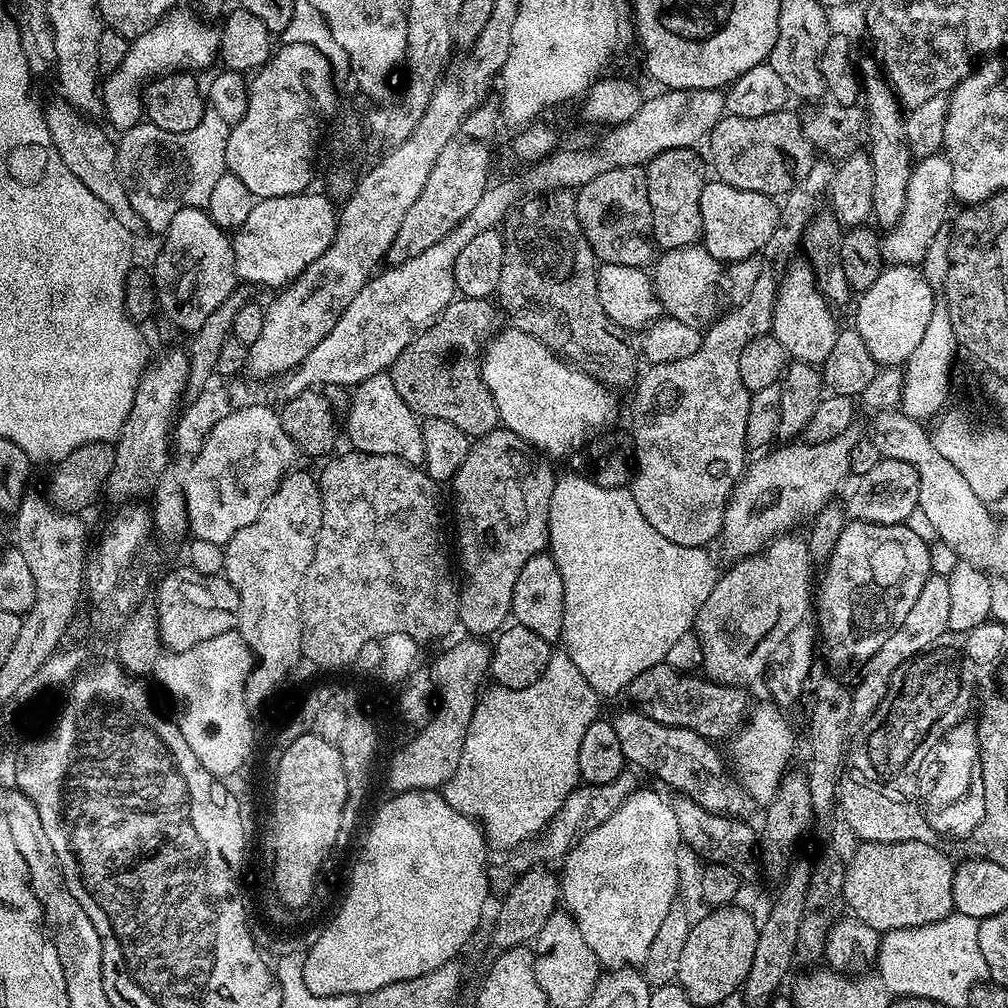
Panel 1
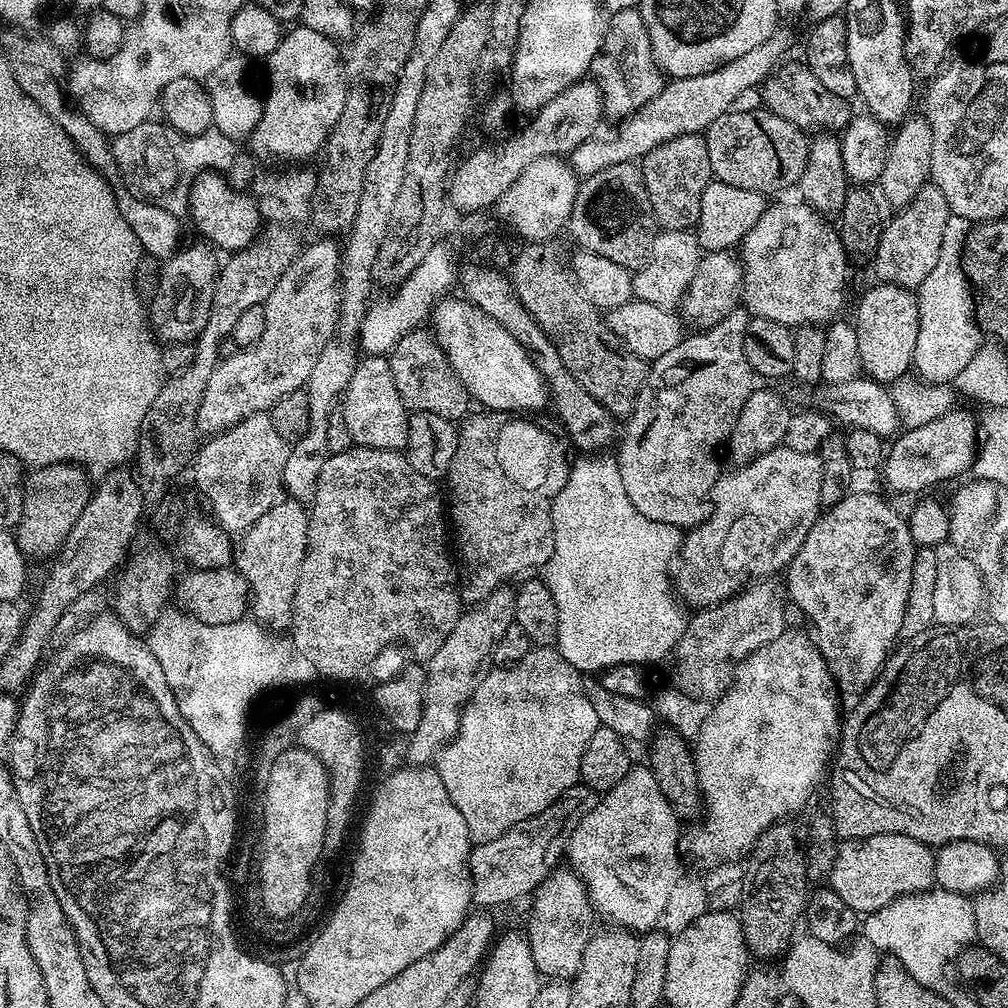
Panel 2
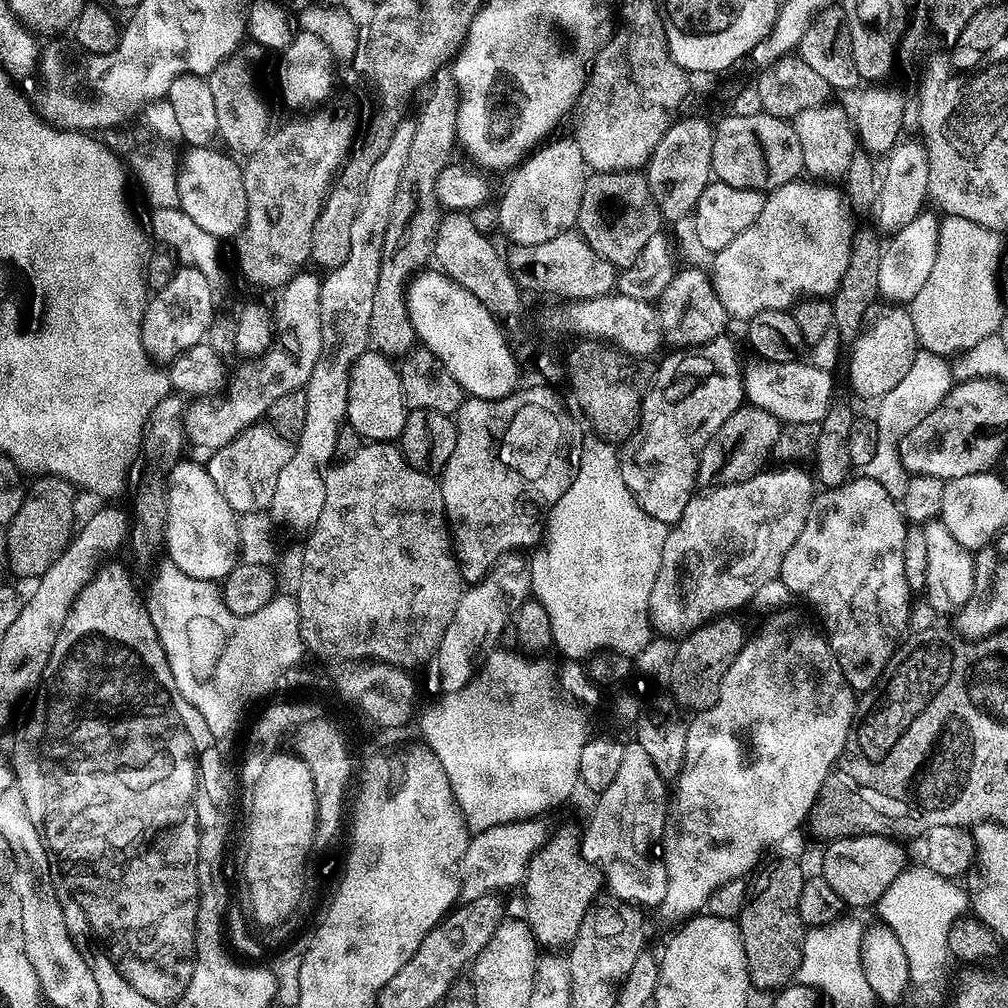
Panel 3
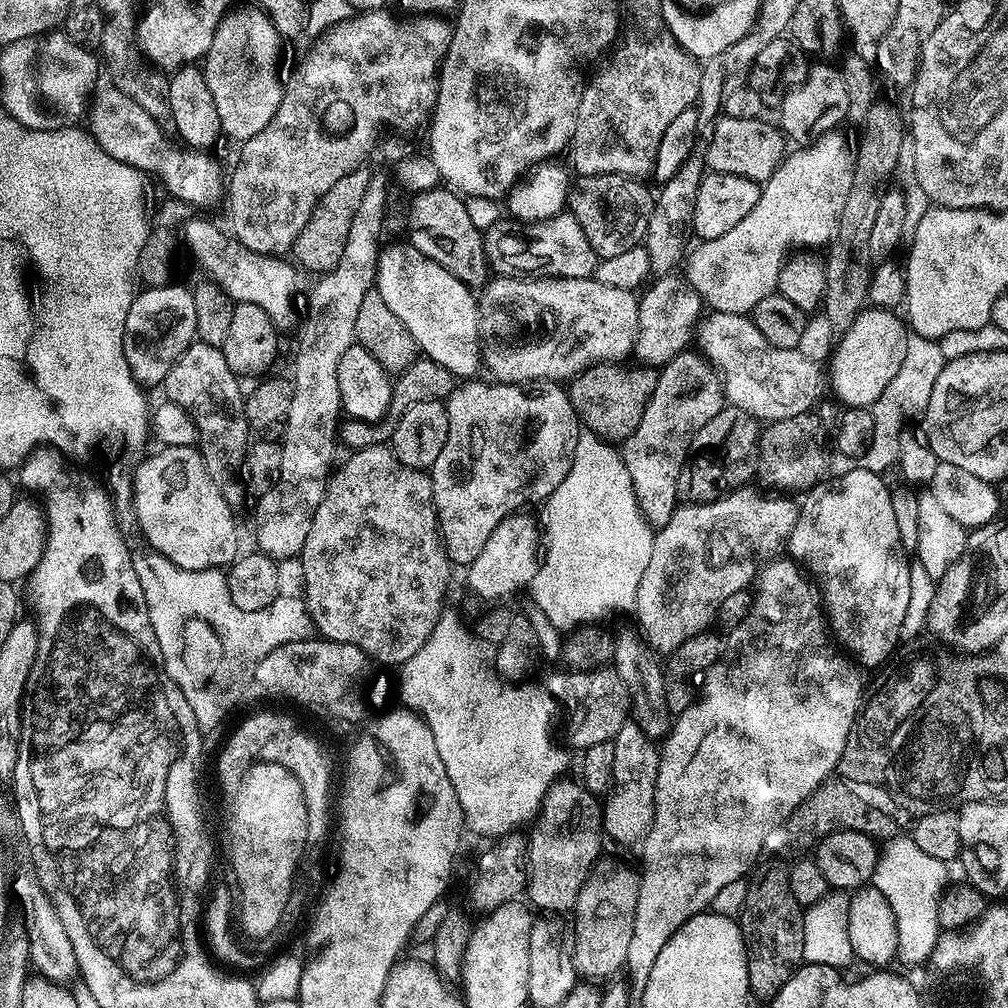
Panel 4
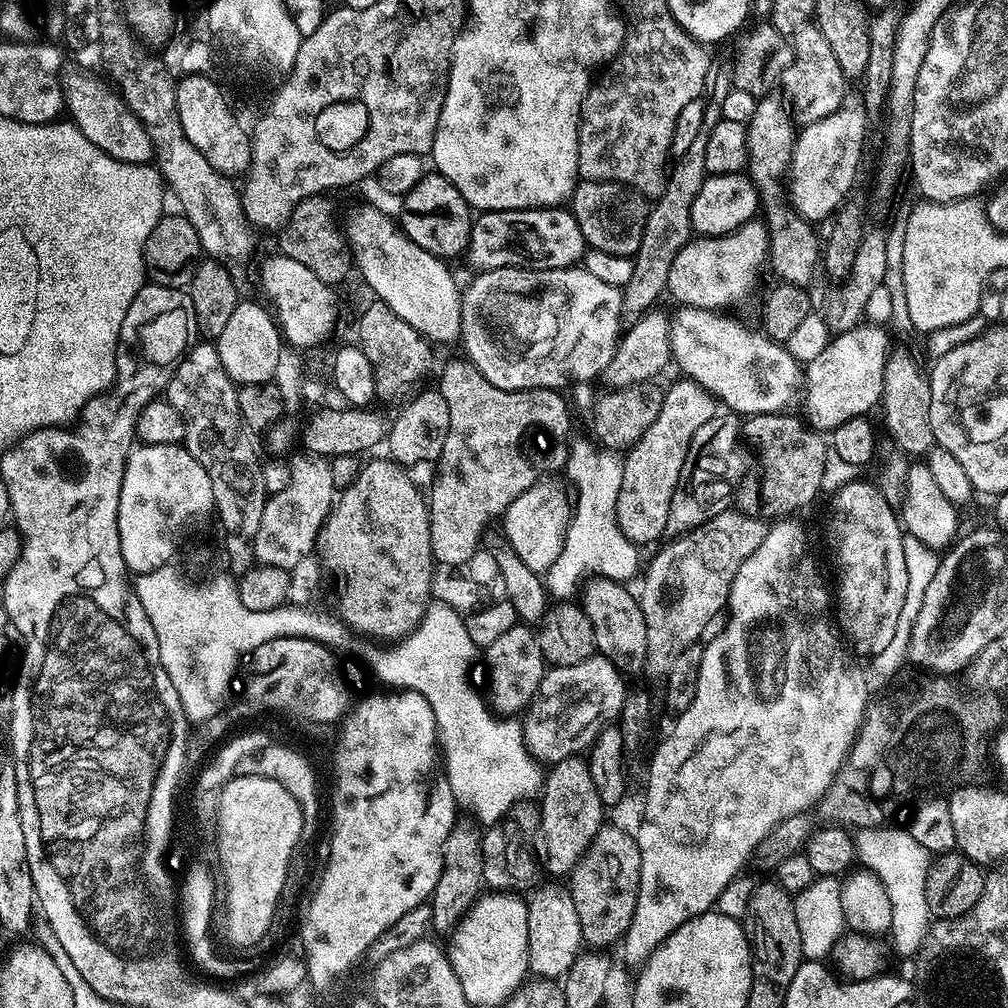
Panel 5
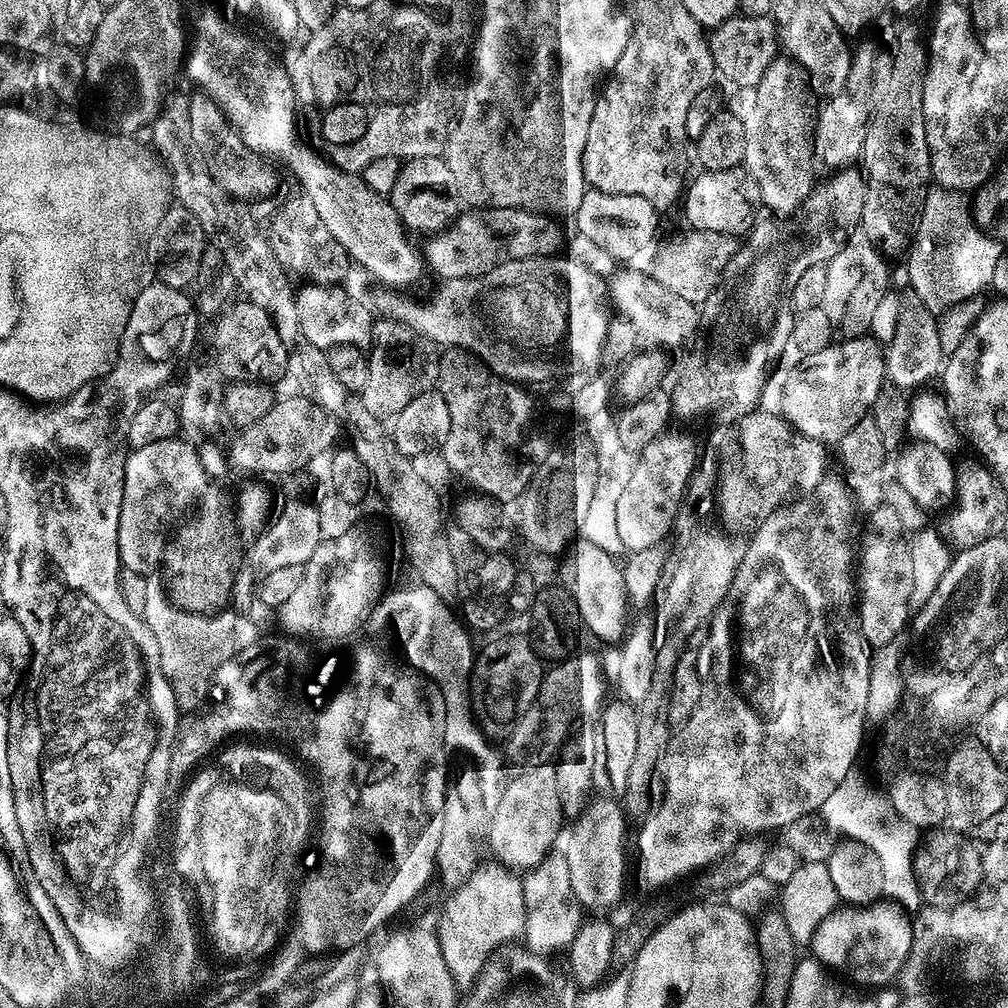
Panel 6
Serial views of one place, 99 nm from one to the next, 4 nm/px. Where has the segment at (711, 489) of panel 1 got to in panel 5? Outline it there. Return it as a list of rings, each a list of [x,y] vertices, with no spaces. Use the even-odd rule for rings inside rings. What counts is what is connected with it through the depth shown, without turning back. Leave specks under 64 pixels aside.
[[[680,378],[677,384],[667,385],[662,410],[650,430],[627,449],[622,460],[624,477],[616,499],[616,522],[633,544],[652,544],[665,535],[667,511],[674,492],[681,485],[680,475],[688,464],[688,447],[698,426],[706,426],[706,422],[717,415],[716,406],[718,400],[711,392],[692,379]]]

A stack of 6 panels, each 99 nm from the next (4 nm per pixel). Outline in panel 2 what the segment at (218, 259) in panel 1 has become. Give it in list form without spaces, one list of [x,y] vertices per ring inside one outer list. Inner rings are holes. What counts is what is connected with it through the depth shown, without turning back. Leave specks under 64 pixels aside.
[[[199,243],[189,248],[181,247],[176,255],[163,261],[158,290],[150,300],[150,324],[161,341],[173,340],[176,344],[183,340],[192,342],[200,335],[202,326],[206,326],[216,289],[218,260],[216,264],[217,253],[207,243]]]

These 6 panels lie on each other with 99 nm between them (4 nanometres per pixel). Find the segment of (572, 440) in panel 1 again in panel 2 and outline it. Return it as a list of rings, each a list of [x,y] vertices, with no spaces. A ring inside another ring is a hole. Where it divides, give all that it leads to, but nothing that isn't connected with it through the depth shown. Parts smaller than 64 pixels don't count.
[[[443,298],[437,301],[430,317],[431,327],[434,329],[436,341],[442,346],[454,374],[458,374],[460,381],[464,383],[464,388],[468,391],[469,397],[473,401],[480,403],[479,407],[484,410],[494,412],[510,412],[513,414],[536,414],[544,407],[549,407],[550,393],[544,383],[542,374],[534,366],[534,362],[528,356],[528,351],[490,314],[486,314],[481,308],[476,308],[467,299],[450,300]]]

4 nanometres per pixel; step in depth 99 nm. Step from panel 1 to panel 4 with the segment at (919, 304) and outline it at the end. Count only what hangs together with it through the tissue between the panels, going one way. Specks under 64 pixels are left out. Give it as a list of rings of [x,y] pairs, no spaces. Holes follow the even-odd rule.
[[[865,307],[857,313],[850,328],[837,339],[830,357],[830,365],[832,364],[832,388],[836,391],[834,396],[841,405],[852,410],[871,409],[882,392],[886,390],[886,386],[890,386],[891,380],[895,378],[899,367],[902,366],[903,358],[906,357],[906,342],[910,333],[905,321],[901,317],[900,321],[895,315],[897,315],[895,311],[887,308]]]

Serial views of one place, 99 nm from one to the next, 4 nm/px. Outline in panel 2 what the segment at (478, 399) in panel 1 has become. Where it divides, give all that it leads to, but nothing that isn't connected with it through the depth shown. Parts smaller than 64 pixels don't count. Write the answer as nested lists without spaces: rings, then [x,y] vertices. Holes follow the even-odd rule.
[[[431,331],[408,332],[393,346],[390,353],[394,361],[392,373],[398,394],[412,412],[429,412],[453,422],[460,422],[469,415],[470,397],[464,383],[454,374],[442,346]]]

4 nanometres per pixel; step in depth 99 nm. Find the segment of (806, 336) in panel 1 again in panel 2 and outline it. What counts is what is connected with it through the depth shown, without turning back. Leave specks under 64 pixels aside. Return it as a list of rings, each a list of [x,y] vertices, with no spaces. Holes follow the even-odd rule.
[[[803,202],[765,207],[762,218],[746,234],[739,245],[738,259],[744,266],[742,300],[749,313],[765,316],[772,322],[793,330],[801,326],[824,326],[841,315],[844,283],[848,280],[850,256],[840,241],[839,231],[827,224],[825,217]]]

